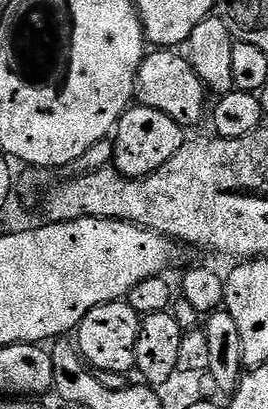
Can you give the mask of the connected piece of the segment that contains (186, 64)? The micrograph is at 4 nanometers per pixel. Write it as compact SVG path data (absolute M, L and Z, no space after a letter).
M154 49L147 54L145 61L140 65L136 99L141 106L160 109L160 113L168 113L168 117L172 117L172 121L176 121L182 128L190 129L196 126L205 115L207 118L208 89L200 81L189 58L185 54L178 54L182 53L174 49Z

